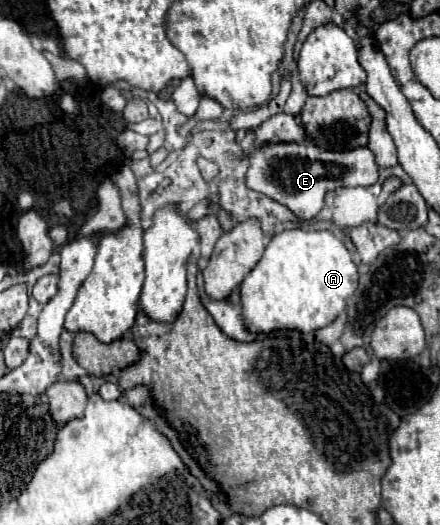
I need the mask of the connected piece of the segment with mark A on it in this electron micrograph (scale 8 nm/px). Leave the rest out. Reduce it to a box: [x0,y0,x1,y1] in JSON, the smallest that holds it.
[241,230,357,332]

